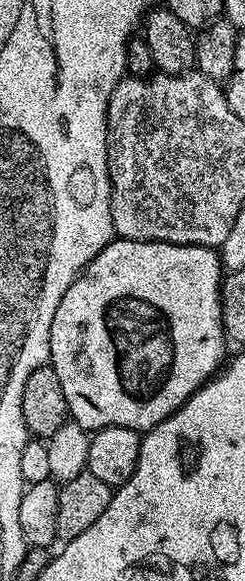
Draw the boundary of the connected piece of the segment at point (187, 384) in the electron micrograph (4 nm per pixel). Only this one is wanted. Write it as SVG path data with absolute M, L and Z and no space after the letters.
M116 238L69 285L69 289L61 297L61 305L57 305L57 313L53 313L51 326L51 358L49 366L61 377L61 389L65 393L67 414L89 433L106 427L124 427L140 433L146 433L161 421L168 419L193 393L198 391L208 379L212 378L224 366L223 318L221 317L221 255L218 250L197 245L181 245L180 243L146 243L140 239Z

